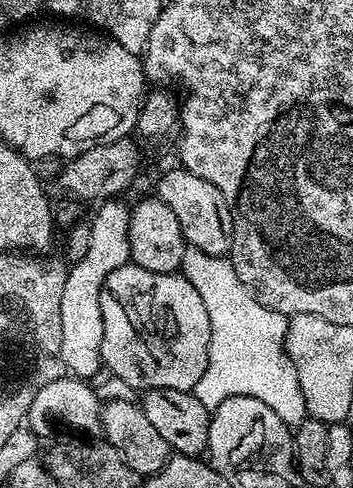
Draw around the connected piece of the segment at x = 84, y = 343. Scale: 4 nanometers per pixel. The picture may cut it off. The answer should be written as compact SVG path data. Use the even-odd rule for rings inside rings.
M111 198L97 205L98 213L94 221L89 221L91 237L84 258L69 265L64 282L64 294L60 294L60 352L66 372L84 381L89 381L99 371L103 371L102 343L104 342L104 314L100 310L100 294L108 274L120 266L131 263L130 243L128 242L128 226L130 225L131 205L125 204L125 199Z

